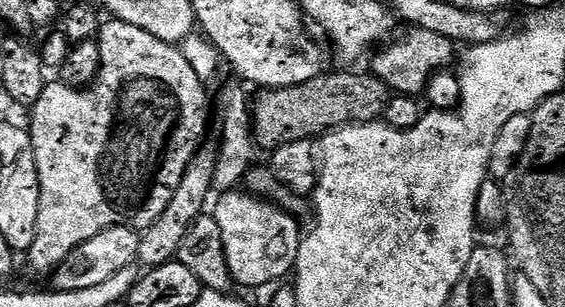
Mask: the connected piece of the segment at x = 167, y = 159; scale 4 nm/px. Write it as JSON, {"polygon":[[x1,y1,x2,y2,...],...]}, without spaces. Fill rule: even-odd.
{"polygon":[[107,20,100,25,97,41,101,48,101,72,95,81,86,88,66,86,62,80,48,81,45,92,41,92,41,100,37,100,29,110,31,114,29,129,39,177,39,215,37,236,33,236,33,244,30,250,26,251,25,258,31,261,32,268,39,274,50,275,78,246,85,244,85,240,93,240,93,236,105,232,105,228,129,226,142,232,153,225,161,216,161,212,169,208,169,202,177,192,177,186,181,184,195,154,204,145,203,137,207,134,207,90,203,87,206,85,178,45,147,37,141,28,118,20]]}

